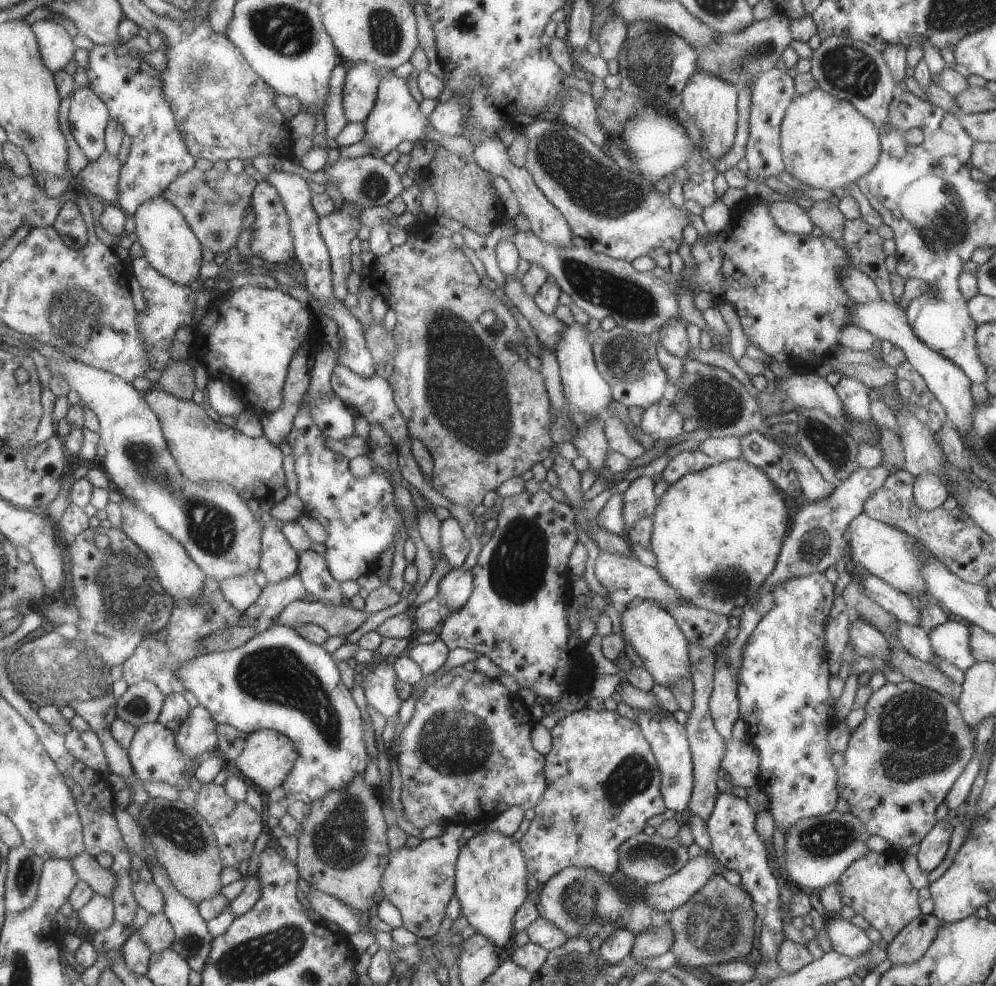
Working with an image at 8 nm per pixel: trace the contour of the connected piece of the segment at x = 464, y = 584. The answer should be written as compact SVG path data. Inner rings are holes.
M453 564L439 581L436 593L440 603L449 612L463 608L474 587L472 580L472 569L467 570L461 564Z

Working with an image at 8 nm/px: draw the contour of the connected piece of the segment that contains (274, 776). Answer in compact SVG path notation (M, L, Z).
M260 729L247 735L243 750L233 761L233 766L237 768L237 772L240 772L246 781L255 784L257 789L260 788L263 792L269 793L284 782L297 755L298 751L295 750L293 743L286 736L271 729Z

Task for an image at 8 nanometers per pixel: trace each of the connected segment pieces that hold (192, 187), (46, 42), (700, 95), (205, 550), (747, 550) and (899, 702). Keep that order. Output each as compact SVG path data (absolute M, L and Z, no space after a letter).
M194 168L172 182L164 195L184 212L185 218L196 232L197 240L201 241L201 246L217 254L225 252L231 246L235 247L235 238L241 230L243 210L249 206L249 200L252 200L253 188L256 188L255 179L244 172L234 175L227 169L217 171L211 168L201 171Z
M42 19L33 23L32 29L40 40L40 49L44 63L54 72L63 70L75 58L73 36L52 19Z
M696 70L682 88L681 108L687 111L690 119L702 130L703 152L705 158L716 159L725 154L734 143L737 130L738 92L729 81L719 79L714 74Z
M49 359L48 363L48 368L51 374L59 374L63 376L69 386L71 386L71 389L75 390L79 394L84 406L91 409L93 412L96 412L97 416L99 416L101 423L100 435L102 436L103 443L107 449L104 467L112 482L117 486L117 491L130 501L132 500L137 505L138 509L150 514L157 521L157 524L160 525L162 529L165 529L165 532L168 532L173 538L176 538L179 542L181 542L181 544L183 544L183 546L187 549L187 552L192 556L192 559L196 560L199 568L203 570L207 577L218 579L219 581L225 577L251 577L251 568L257 568L257 562L260 562L259 534L262 533L263 526L257 526L257 520L253 518L253 514L251 514L251 510L247 508L247 504L239 498L237 491L231 485L222 483L221 481L199 481L196 483L189 480L188 476L185 476L185 473L181 470L181 467L177 462L176 456L169 448L168 441L166 440L162 429L160 417L157 416L156 412L153 412L151 406L147 404L143 393L138 391L133 383L126 381L124 378L121 378L116 374L107 372L103 369L98 369L97 367L77 360L53 361L52 359Z
M743 458L719 460L703 470L686 474L677 479L677 482L667 487L658 499L657 506L653 511L650 547L656 558L654 568L664 578L664 581L669 583L669 586L677 590L685 604L728 616L732 608L741 608L747 601L754 598L755 593L763 594L769 592L762 588L762 582L775 566L777 555L785 539L783 537L785 536L785 530L787 530L787 512L785 510L785 504L783 504L783 500L779 496L774 482L760 468L757 468Z
M904 680L900 683L886 682L879 689L870 694L870 697L864 704L864 709L866 712L865 718L859 723L859 726L854 728L853 732L851 732L847 746L842 752L844 765L836 770L836 789L838 796L842 796L847 801L848 810L861 820L870 835L876 834L877 836L881 836L885 838L891 846L901 846L903 850L905 850L913 844L919 844L937 822L935 819L935 808L937 808L941 802L944 802L945 795L951 788L953 781L961 774L965 765L976 753L974 728L970 727L962 719L960 708L957 706L956 701L938 692L929 690L928 688L923 688L910 680Z

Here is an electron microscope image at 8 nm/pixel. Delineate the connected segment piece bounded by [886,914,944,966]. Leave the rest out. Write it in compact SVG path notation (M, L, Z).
M920 914L912 918L887 945L886 958L893 965L904 964L904 966L919 960L943 925L944 921L933 914Z

